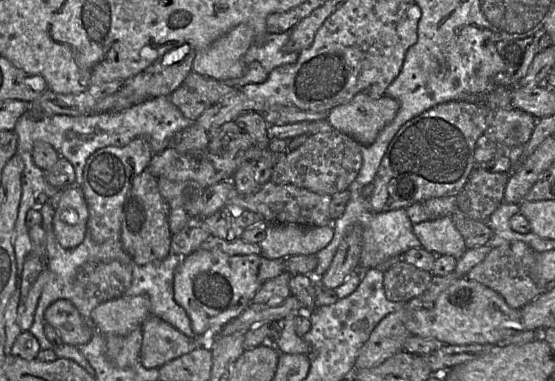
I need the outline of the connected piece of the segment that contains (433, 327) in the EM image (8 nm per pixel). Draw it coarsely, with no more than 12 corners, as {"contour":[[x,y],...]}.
{"contour":[[461,277],[432,308],[411,335],[443,344],[504,347],[537,338],[521,310]]}

